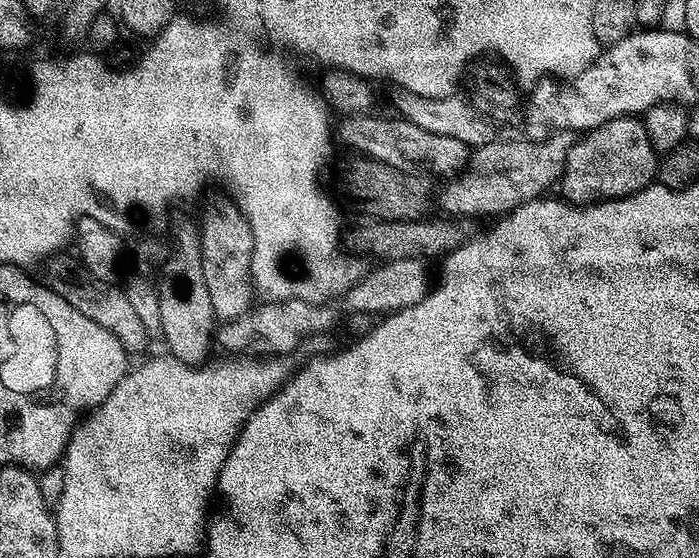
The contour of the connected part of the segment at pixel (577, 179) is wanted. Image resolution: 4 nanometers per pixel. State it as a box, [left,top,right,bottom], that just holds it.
[558,115,658,206]

